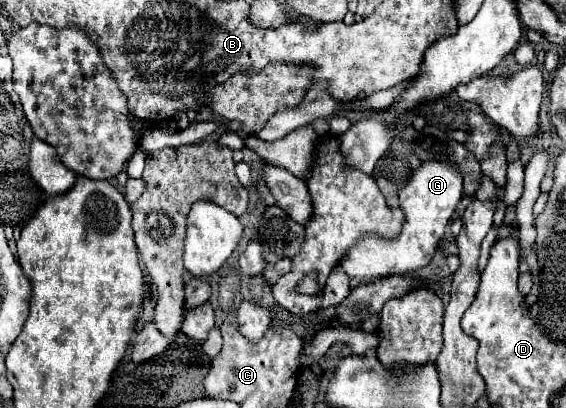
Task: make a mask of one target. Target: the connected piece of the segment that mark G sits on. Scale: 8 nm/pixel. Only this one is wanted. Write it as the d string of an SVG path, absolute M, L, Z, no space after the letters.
M423 161L409 179L407 187L401 189L399 201L401 209L405 211L405 225L397 241L379 241L371 235L365 235L357 241L357 245L351 247L351 251L339 261L343 271L357 281L371 281L377 277L389 277L399 275L405 271L421 269L425 267L435 249L437 241L443 237L445 227L451 219L451 213L457 209L459 201L463 197L463 175L453 165L441 163L441 161Z

